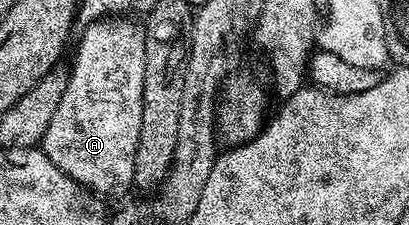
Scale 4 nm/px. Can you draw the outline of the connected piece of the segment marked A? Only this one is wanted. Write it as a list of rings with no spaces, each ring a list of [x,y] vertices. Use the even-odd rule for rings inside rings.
[[[110,16],[84,27],[77,55],[69,70],[69,83],[63,92],[63,100],[59,100],[59,108],[55,108],[55,116],[51,116],[51,124],[47,124],[45,137],[39,143],[55,168],[101,196],[117,194],[133,186],[135,156],[141,146],[139,124],[143,124],[145,31],[133,22],[136,21],[129,16]]]

